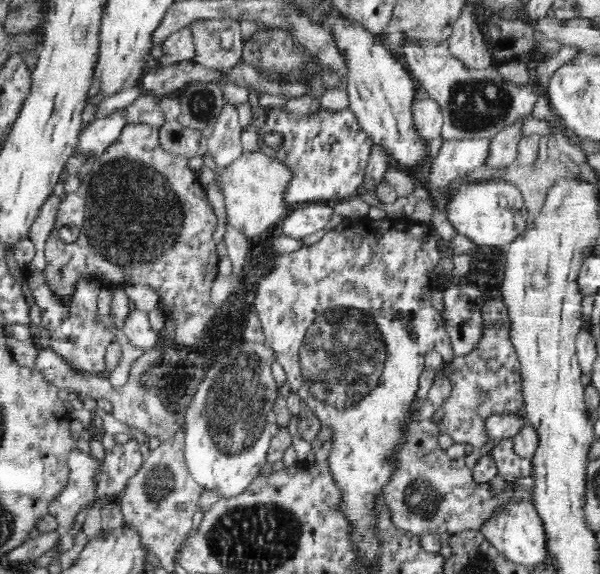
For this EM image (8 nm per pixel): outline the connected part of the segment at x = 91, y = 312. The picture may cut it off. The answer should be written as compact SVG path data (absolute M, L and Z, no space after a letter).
M51 195L47 202L41 206L39 218L33 224L31 234L29 234L29 238L35 246L35 256L23 269L23 272L32 291L32 296L35 298L35 305L39 306L41 310L41 324L49 332L49 348L54 349L76 371L90 372L100 376L105 373L105 348L115 340L115 334L106 329L103 323L97 321L98 295L102 289L101 283L97 281L81 281L78 285L77 293L73 295L73 301L69 302L69 306L63 306L51 295L44 279L44 242L57 216L58 208L63 203L59 196Z

